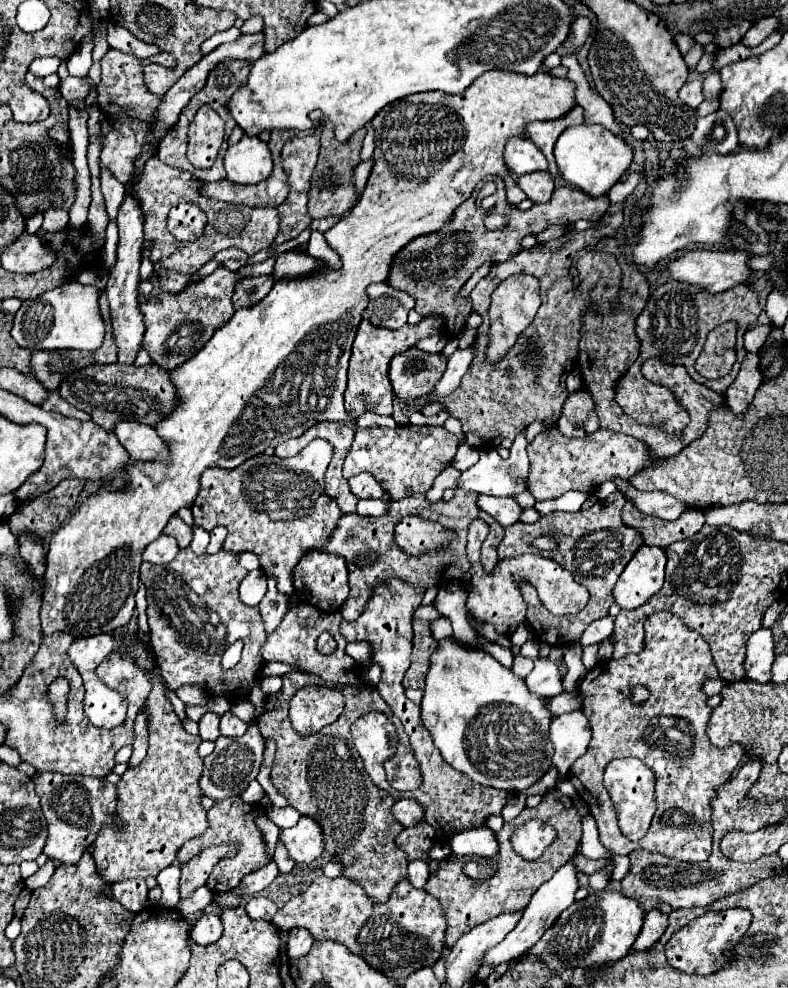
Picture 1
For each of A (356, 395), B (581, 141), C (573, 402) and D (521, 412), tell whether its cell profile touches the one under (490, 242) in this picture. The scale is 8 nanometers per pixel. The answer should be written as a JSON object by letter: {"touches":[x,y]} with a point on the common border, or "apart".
{"A":{"touches":[434,316]},"B":{"touches":[587,193]},"C":"apart","D":{"touches":[509,259]}}

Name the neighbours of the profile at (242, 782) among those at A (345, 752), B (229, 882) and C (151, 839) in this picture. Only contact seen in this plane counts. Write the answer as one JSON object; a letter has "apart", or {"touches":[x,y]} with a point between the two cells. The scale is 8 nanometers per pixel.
{"A":{"touches":[259,731]},"B":{"touches":[227,797]},"C":{"touches":[200,778]}}

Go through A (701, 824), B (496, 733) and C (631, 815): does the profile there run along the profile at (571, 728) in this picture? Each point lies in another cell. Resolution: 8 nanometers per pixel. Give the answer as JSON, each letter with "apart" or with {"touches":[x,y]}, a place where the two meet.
{"A":{"touches":[588,742]},"B":{"touches":[551,742]},"C":"apart"}

